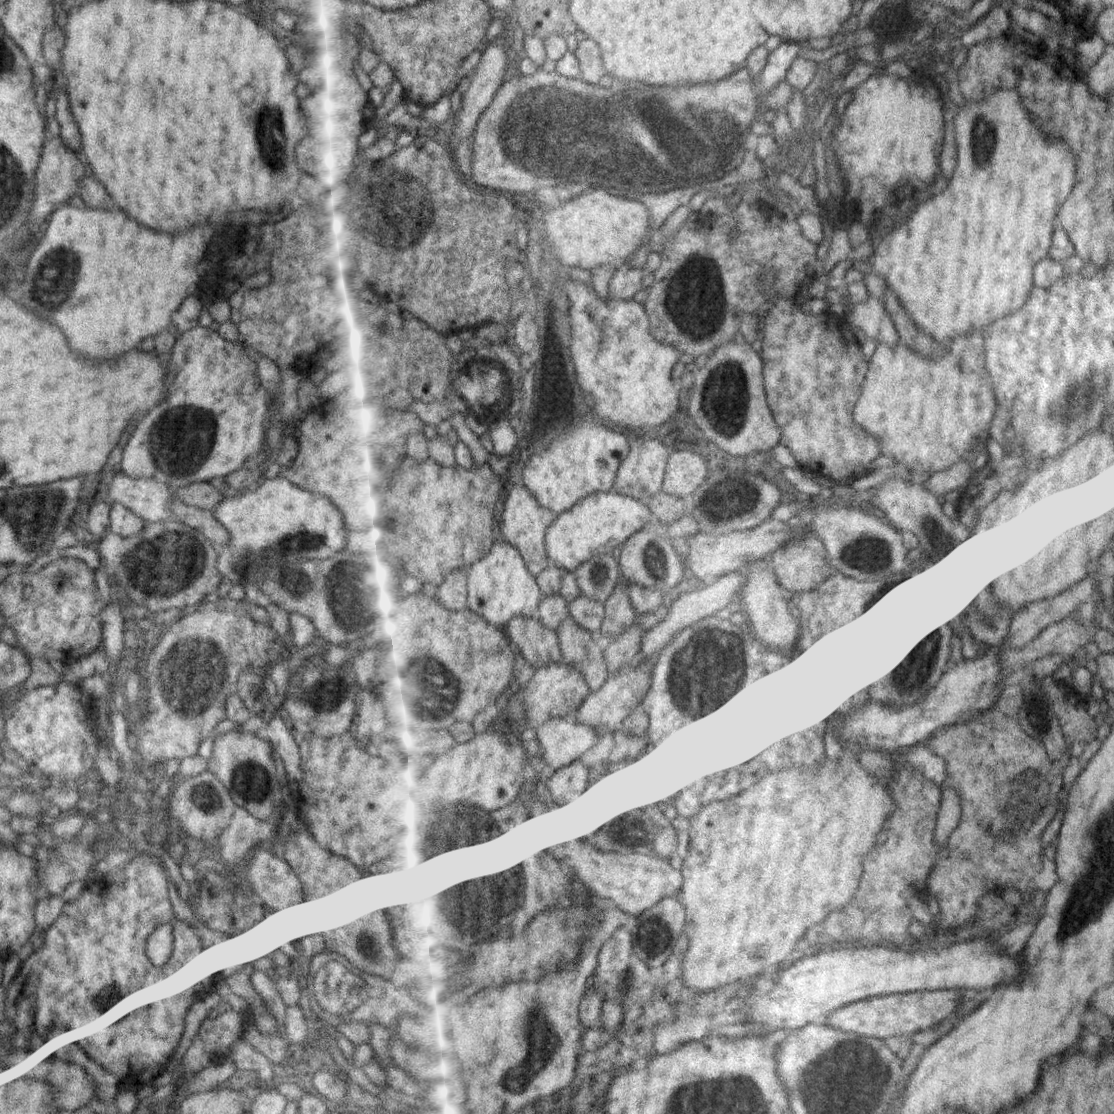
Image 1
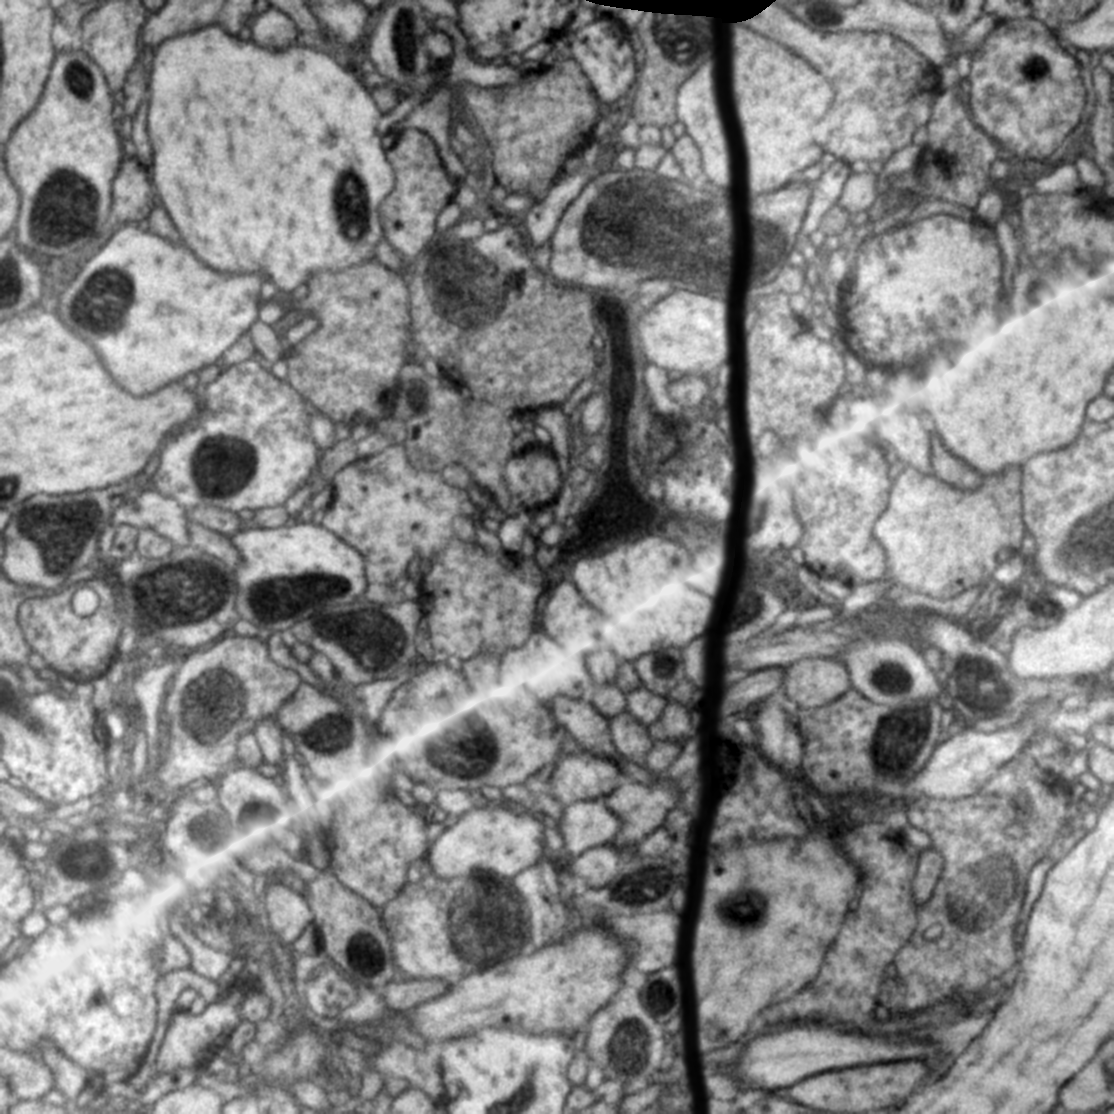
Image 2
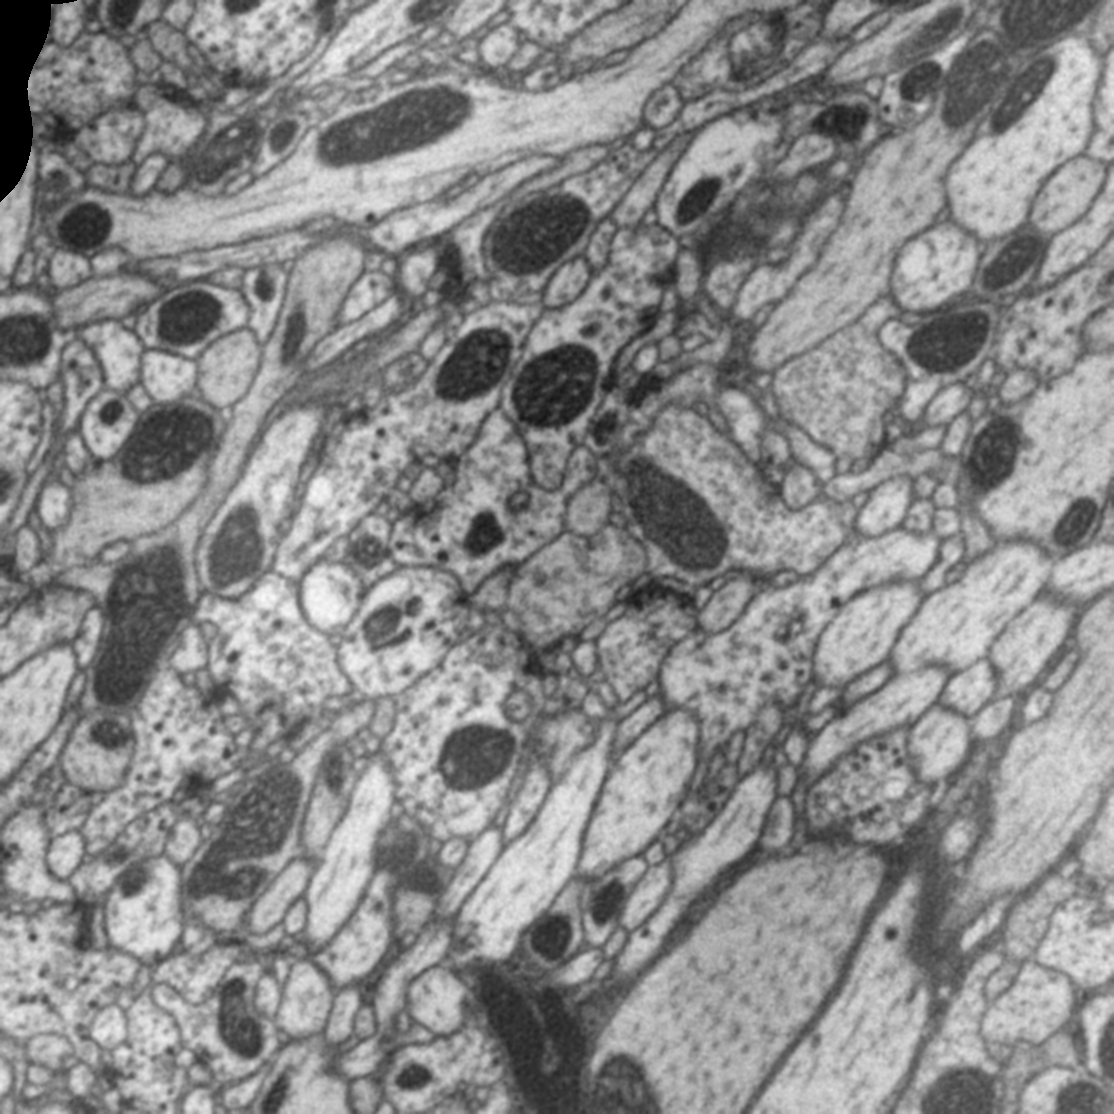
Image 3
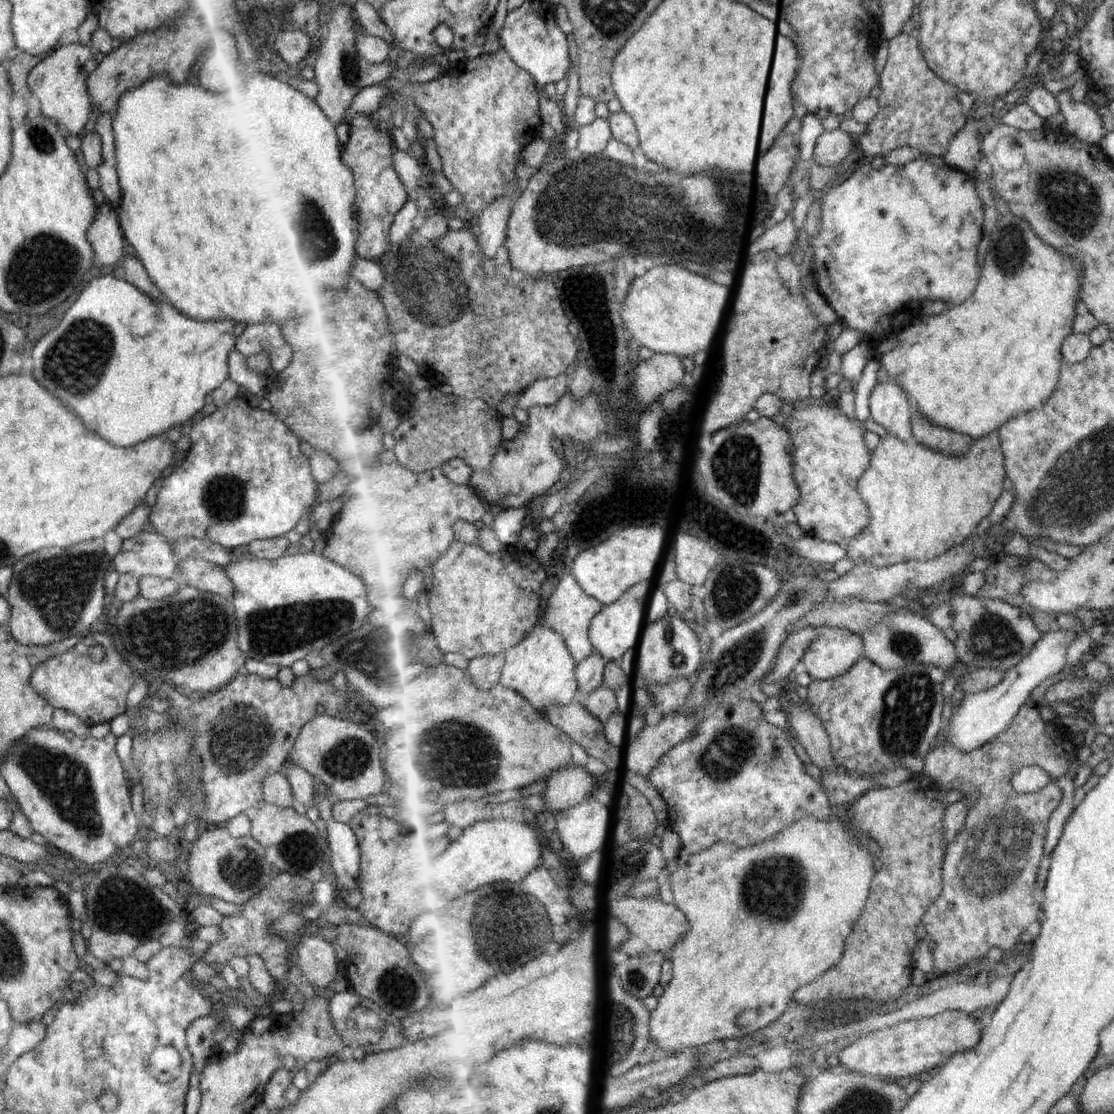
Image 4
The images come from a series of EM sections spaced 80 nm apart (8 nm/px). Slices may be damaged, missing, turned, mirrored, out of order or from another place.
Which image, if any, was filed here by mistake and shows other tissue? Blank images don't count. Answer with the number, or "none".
3

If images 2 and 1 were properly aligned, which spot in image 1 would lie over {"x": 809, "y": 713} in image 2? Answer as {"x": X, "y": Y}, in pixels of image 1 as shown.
{"x": 803, "y": 602}

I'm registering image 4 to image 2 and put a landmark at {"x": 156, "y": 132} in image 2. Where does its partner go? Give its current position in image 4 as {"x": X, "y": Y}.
{"x": 116, "y": 175}

